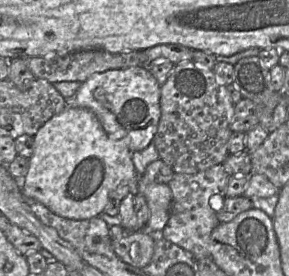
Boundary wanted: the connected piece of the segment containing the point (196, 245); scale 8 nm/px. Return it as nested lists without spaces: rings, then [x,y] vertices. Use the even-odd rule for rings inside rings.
[[[217,164],[196,174],[177,174],[168,182],[172,192],[169,219],[162,230],[165,240],[190,252],[194,258],[210,258],[210,241],[213,229],[220,223],[217,212],[221,210],[226,196],[230,175],[222,164]]]

